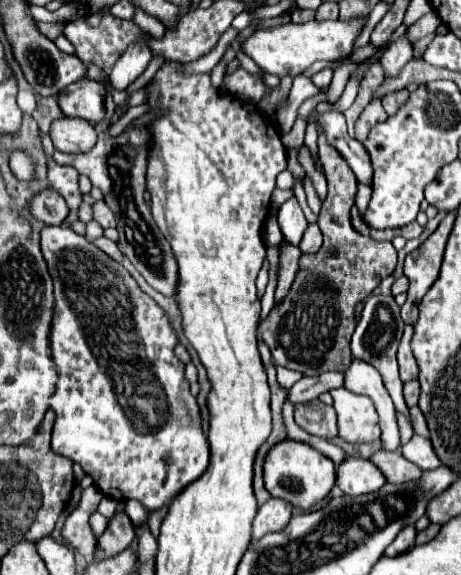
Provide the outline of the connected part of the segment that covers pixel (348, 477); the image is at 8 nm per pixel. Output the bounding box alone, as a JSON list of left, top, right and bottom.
[335,455,385,497]

